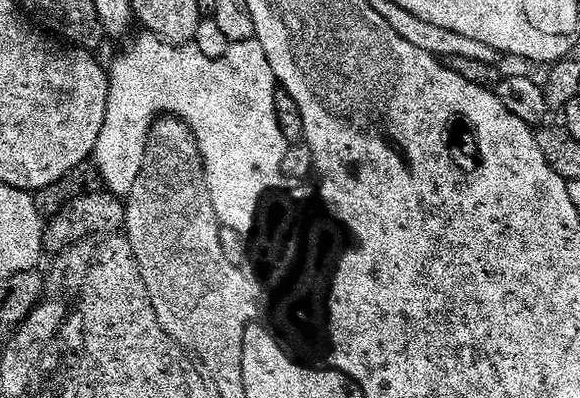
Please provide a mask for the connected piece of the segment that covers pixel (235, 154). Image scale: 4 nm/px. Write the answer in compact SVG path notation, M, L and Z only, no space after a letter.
M142 36L109 65L111 86L107 96L105 123L93 154L100 179L116 197L126 198L143 166L147 154L147 132L155 124L157 115L181 115L181 120L191 129L195 142L199 144L207 178L207 194L220 226L232 228L233 231L249 229L255 197L268 183L271 171L283 169L283 156L287 153L287 137L275 114L277 82L265 51L254 39L236 41L225 56L209 59L201 55L194 44L170 45L160 37Z

